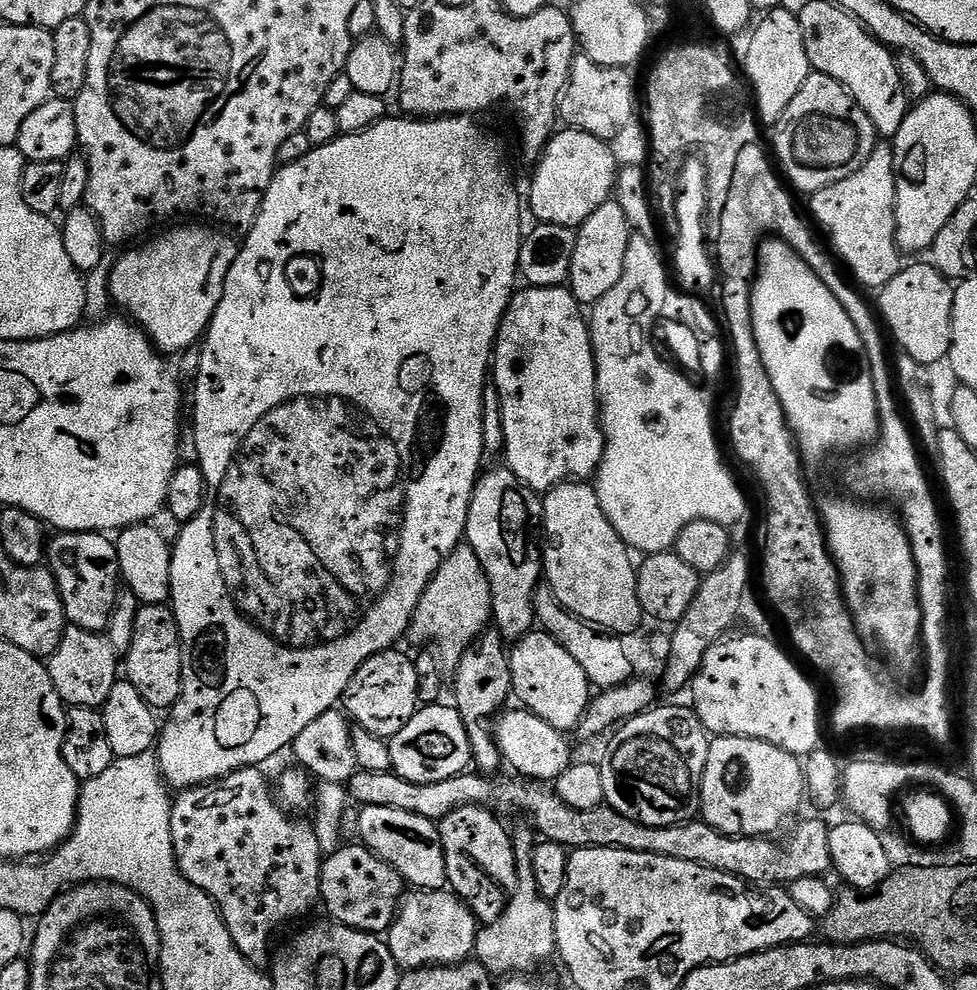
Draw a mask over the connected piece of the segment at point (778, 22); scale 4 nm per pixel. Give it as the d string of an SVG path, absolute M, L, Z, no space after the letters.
M787 7L774 8L763 17L760 25L755 25L756 33L748 44L748 57L744 60L744 68L748 71L751 91L754 93L754 108L759 119L775 125L782 118L786 106L794 102L794 94L802 90L802 82L812 72L810 62L806 58L806 42L802 42L802 26L799 15L795 11L788 12Z

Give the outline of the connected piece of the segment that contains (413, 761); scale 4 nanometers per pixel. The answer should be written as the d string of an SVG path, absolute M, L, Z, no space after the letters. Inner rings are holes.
M444 702L425 704L417 708L414 718L410 718L410 722L406 722L406 726L402 726L402 730L398 730L398 734L388 740L388 745L392 771L397 776L406 778L406 782L422 782L423 784L446 782L446 778L454 778L461 772L469 771L472 764L472 747L470 738L466 734L466 726L456 707L448 705L447 708Z

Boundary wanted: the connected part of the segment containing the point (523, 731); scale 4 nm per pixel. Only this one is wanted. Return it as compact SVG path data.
M504 710L495 717L494 731L500 747L500 754L505 765L513 768L513 773L521 777L541 782L555 782L574 762L572 748L568 745L569 737L554 730L550 722L542 722L534 713L527 710L508 712Z

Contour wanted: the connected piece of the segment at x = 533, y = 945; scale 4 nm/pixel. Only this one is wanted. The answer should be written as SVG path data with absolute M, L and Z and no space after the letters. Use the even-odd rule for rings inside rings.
M523 827L511 833L516 851L516 892L500 917L493 924L483 925L476 933L475 959L493 974L528 974L536 970L532 968L557 955L556 910L553 901L547 900L534 882L532 851L538 840L531 827Z

